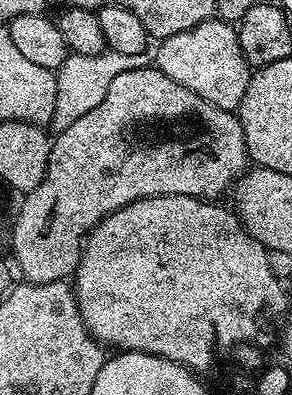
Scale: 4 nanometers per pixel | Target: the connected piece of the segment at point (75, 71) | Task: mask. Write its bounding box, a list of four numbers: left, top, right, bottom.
[50,50,154,132]

